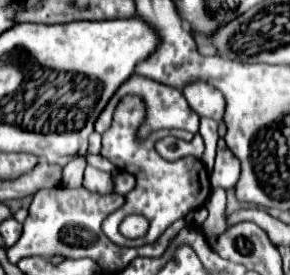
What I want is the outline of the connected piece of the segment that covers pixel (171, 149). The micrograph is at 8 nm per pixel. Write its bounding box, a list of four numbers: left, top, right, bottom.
[157,134,203,160]

